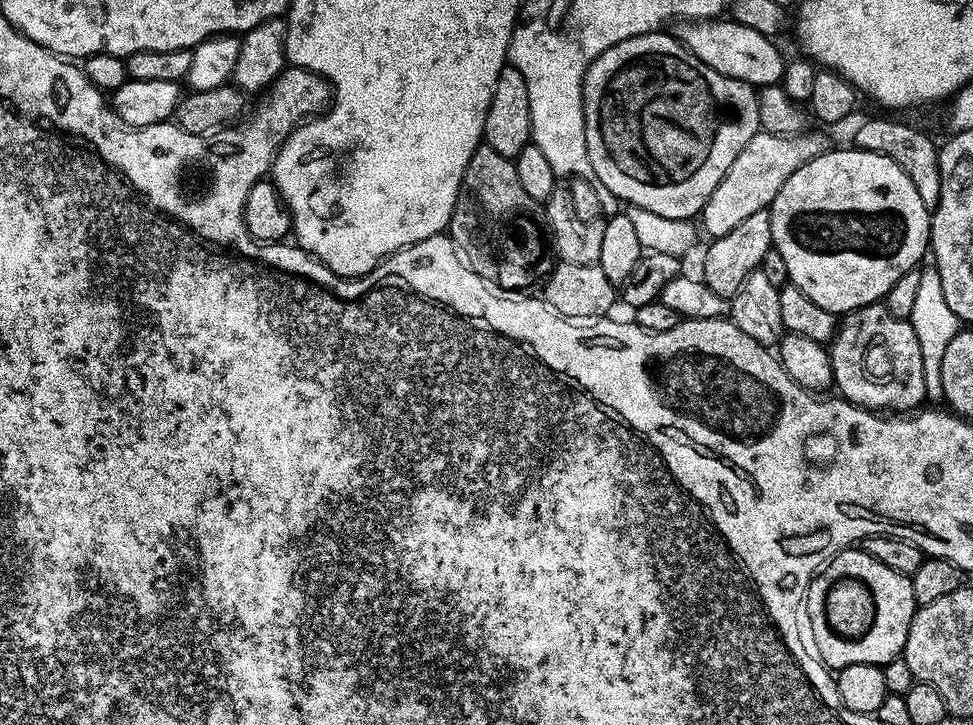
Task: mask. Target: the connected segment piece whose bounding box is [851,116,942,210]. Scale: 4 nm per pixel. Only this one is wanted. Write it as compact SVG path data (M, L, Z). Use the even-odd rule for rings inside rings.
M872 116L864 120L856 128L851 143L863 152L880 152L890 157L903 170L910 182L914 182L914 190L918 190L918 198L927 208L938 206L942 194L942 174L940 173L940 149L937 141L932 141L920 128L912 124L903 124L900 120L887 120L884 116Z

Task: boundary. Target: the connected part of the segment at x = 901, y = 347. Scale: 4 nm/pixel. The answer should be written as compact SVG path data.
M883 303L867 304L861 308L855 308L853 312L843 317L842 323L836 329L836 335L830 341L830 355L832 357L832 379L835 387L840 387L839 395L850 404L857 404L860 408L869 410L887 410L892 414L908 414L919 409L925 403L928 391L926 390L926 378L922 370L922 350L918 350L918 334L914 334L914 326L911 319L898 318Z

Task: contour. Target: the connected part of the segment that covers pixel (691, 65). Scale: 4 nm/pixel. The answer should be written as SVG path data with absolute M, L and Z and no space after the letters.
M653 30L626 38L614 46L610 46L596 59L586 70L584 75L584 121L586 122L586 150L588 161L594 170L598 184L601 184L612 196L625 200L625 205L645 208L654 214L662 215L664 218L689 220L699 217L703 213L710 194L722 182L726 170L734 166L734 158L742 154L742 146L754 138L756 132L761 131L760 119L758 118L758 92L751 84L726 78L718 74L718 70L710 70L706 62L699 60L687 46L681 44L675 35L664 33L664 30Z

